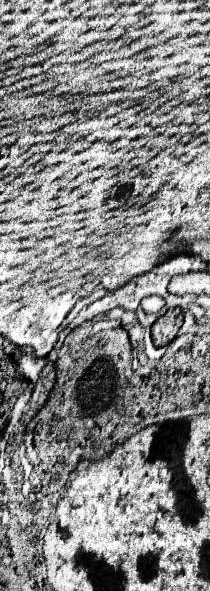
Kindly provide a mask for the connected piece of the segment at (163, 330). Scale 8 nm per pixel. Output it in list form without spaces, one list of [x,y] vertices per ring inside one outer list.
[[[178,307],[168,309],[168,311],[166,311],[164,315],[160,315],[160,317],[156,319],[156,323],[152,325],[154,345],[156,345],[156,347],[168,345],[168,343],[176,337],[176,333],[178,333],[180,327],[182,327],[182,311],[180,311]]]

